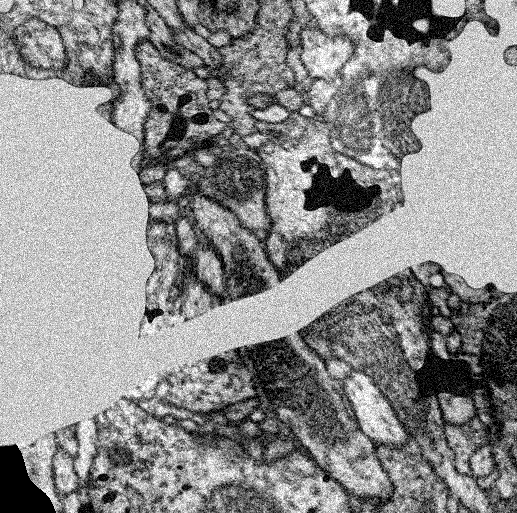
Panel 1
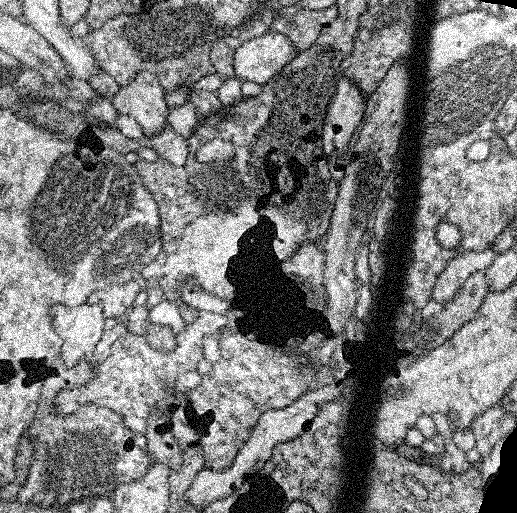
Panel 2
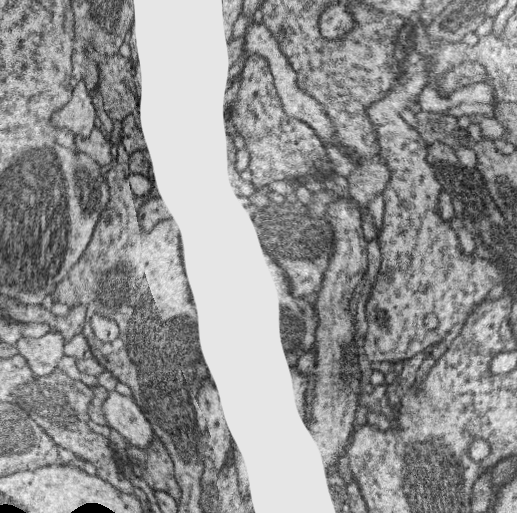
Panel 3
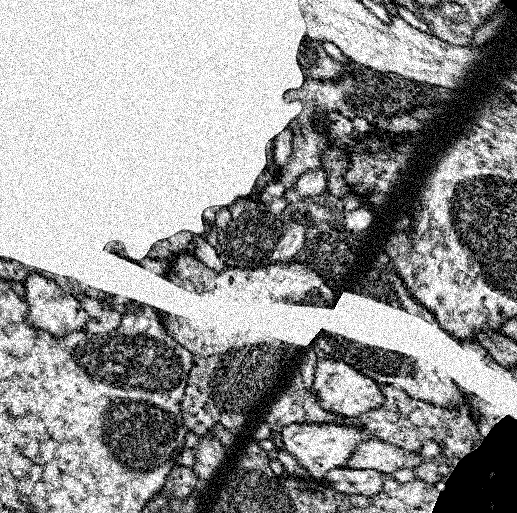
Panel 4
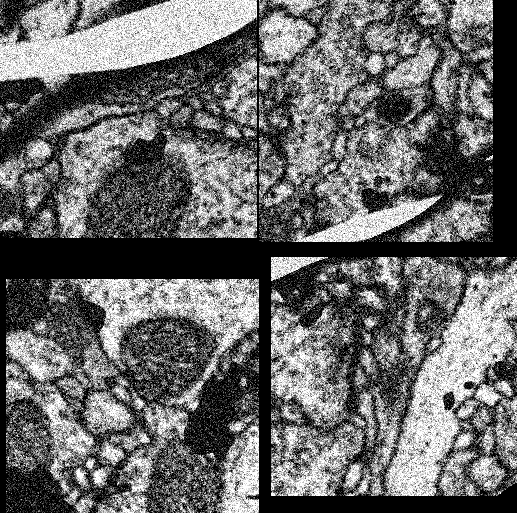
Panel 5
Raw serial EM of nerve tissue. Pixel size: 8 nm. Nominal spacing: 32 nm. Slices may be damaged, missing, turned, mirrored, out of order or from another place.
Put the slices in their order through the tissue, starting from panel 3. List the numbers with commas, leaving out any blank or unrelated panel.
3, 2, 1, 5, 4

